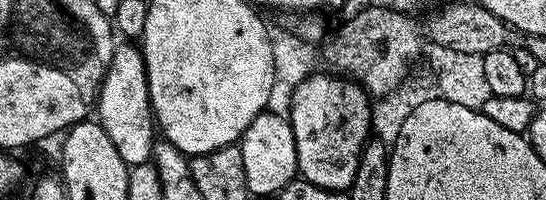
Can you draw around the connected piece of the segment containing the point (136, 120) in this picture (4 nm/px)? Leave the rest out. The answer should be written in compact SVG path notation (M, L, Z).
M130 42L116 46L107 66L103 84L99 87L97 100L97 122L109 133L109 141L129 164L146 163L151 159L151 148L157 138L157 124L151 113L151 98L147 84L147 66L142 50Z

